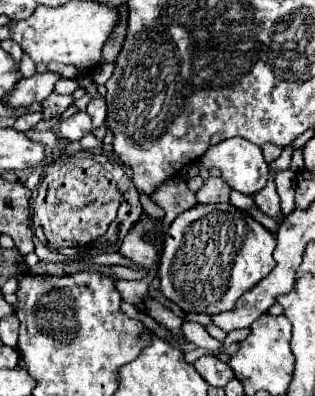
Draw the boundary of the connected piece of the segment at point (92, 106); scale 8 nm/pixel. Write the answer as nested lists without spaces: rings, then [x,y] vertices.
[[[95,98],[87,104],[87,110],[85,110],[91,120],[93,120],[93,128],[99,128],[105,124],[105,116],[107,116],[107,108],[105,108],[105,100],[103,98]]]

